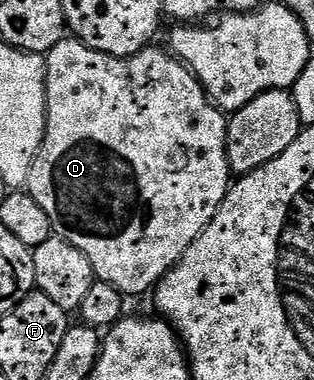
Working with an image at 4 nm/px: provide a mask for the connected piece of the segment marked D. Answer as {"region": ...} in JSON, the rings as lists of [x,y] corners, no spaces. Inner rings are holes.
{"region":[[[67,36],[60,40],[60,44],[56,44],[56,48],[52,48],[44,55],[46,131],[25,184],[25,189],[32,196],[32,200],[36,200],[40,208],[44,208],[54,234],[80,248],[80,252],[88,256],[88,264],[92,264],[95,279],[112,284],[112,288],[116,288],[123,296],[146,293],[149,295],[157,287],[159,280],[181,260],[184,252],[188,252],[192,240],[196,240],[196,236],[200,236],[200,232],[208,228],[220,204],[224,204],[224,196],[232,185],[232,171],[226,151],[227,115],[211,102],[206,89],[199,84],[196,75],[183,62],[179,62],[165,49],[162,49],[163,51],[154,49],[144,49],[130,58],[117,58],[111,54],[96,52],[85,46],[78,38]]]}

